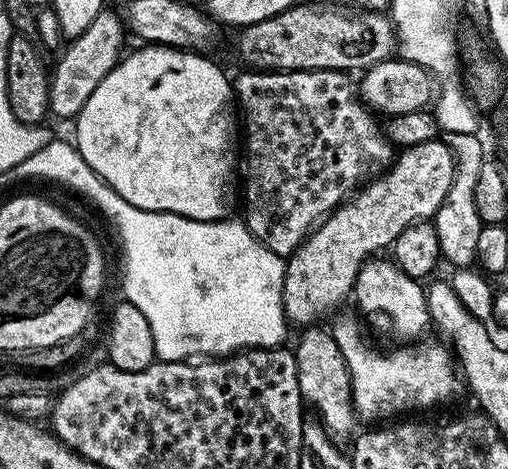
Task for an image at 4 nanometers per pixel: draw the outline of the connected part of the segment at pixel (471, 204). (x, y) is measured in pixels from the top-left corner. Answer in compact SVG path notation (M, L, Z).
M443 133L442 140L454 154L453 184L444 204L434 214L432 223L439 240L441 257L455 267L471 267L477 259L479 236L484 223L480 220L475 204L477 177L486 161L481 137L478 134Z

